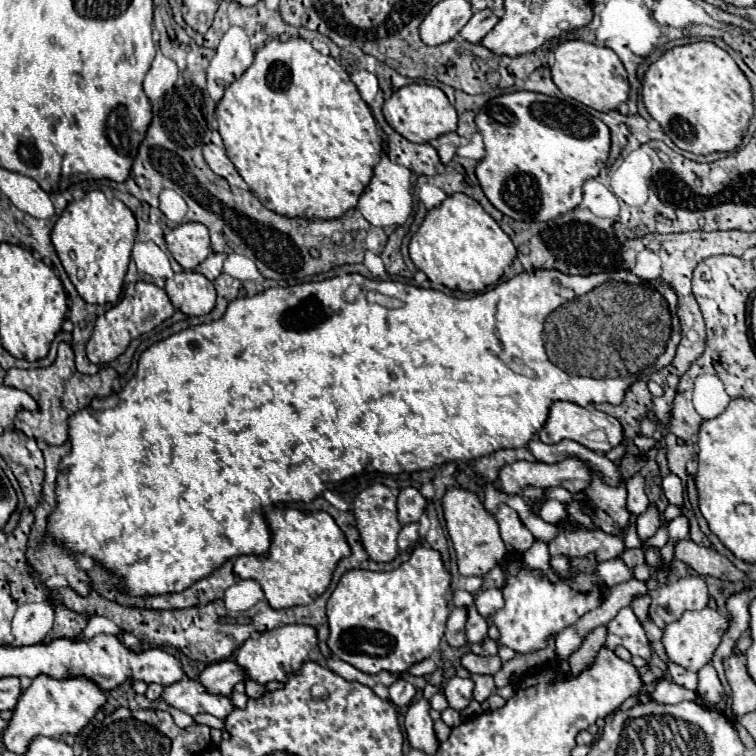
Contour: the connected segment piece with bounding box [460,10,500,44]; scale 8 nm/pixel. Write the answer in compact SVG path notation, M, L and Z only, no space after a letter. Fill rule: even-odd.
M482 10L482 12L476 12L472 16L472 20L462 28L462 36L472 42L472 44L480 44L482 38L498 24L498 16L492 12L492 10Z

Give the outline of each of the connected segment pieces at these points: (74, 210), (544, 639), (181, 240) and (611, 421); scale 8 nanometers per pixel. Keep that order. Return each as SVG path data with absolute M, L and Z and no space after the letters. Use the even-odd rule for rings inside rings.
M92 190L82 200L70 202L52 228L52 244L62 260L62 266L68 272L78 294L90 304L112 304L118 300L134 238L136 218L132 210L118 198L108 198L100 190ZM78 268L84 268L84 280L78 280Z
M508 552L502 562L506 572L506 582L500 588L504 594L504 608L494 616L494 624L500 630L498 646L508 646L516 652L536 652L548 646L548 638L568 628L568 624L576 624L580 616L598 608L602 604L604 582L598 576L598 562L594 554L568 558L570 576L558 578L558 582L550 582L542 570L532 570L524 564L522 554Z
M184 222L166 232L166 246L184 270L194 270L210 254L208 228L200 222Z
M554 402L552 408L550 408L550 416L548 416L546 424L538 432L538 438L542 442L546 442L546 444L558 444L560 440L568 438L568 440L574 440L574 442L586 446L588 450L608 452L616 444L620 444L622 426L614 416L606 416L604 412L598 412L596 408L582 408L582 406L574 404L574 402ZM594 418L598 418L598 420L594 420ZM616 436L618 436L618 440L612 440Z

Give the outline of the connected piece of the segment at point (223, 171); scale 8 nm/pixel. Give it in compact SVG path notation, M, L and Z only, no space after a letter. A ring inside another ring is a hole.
M208 144L204 146L204 158L206 158L206 164L210 166L210 170L222 178L228 178L230 174L236 172L234 164L230 162L230 158L226 156L224 148L220 146L214 146L214 144Z

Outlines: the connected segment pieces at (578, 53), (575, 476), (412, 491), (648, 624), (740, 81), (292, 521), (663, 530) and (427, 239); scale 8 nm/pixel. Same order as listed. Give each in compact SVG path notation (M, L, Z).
M566 40L556 46L554 50L554 64L550 66L552 80L558 90L598 112L616 110L618 104L628 100L630 84L626 78L626 68L622 66L620 58L604 46L596 46L582 40Z
M568 458L556 464L544 462L514 462L500 470L500 490L520 494L520 488L536 484L538 488L560 486L570 492L582 492L592 482L592 468L580 458Z
M412 486L400 490L397 497L398 520L402 526L410 522L418 522L426 508L426 498Z
M646 618L644 622L642 622L642 626L644 626L644 630L646 630L646 636L648 636L648 640L652 642L652 646L654 646L654 650L658 652L658 656L660 656L660 660L664 660L666 662L666 656L664 656L664 648L662 648L662 644L660 644L660 636L662 636L662 630L650 620L650 618Z
M700 40L664 52L654 64L650 64L642 84L644 84L642 100L646 110L678 148L688 150L692 154L712 154L712 152L732 152L742 144L750 118L754 116L752 88L744 72L734 62L734 58L726 50L718 48L714 42Z
M272 508L266 514L272 530L272 546L266 556L238 556L234 574L242 580L256 580L272 608L292 608L310 604L332 582L340 558L350 554L344 532L326 512L300 512L294 508Z
M662 524L660 530L656 532L656 536L650 538L650 540L646 540L644 544L650 544L650 546L658 546L658 548L662 548L666 542L668 542L668 524Z
M452 194L442 206L432 208L426 214L410 240L410 258L434 284L444 284L446 288L460 292L484 292L490 284L496 284L504 274L504 268L514 262L516 248L510 236L474 198Z

